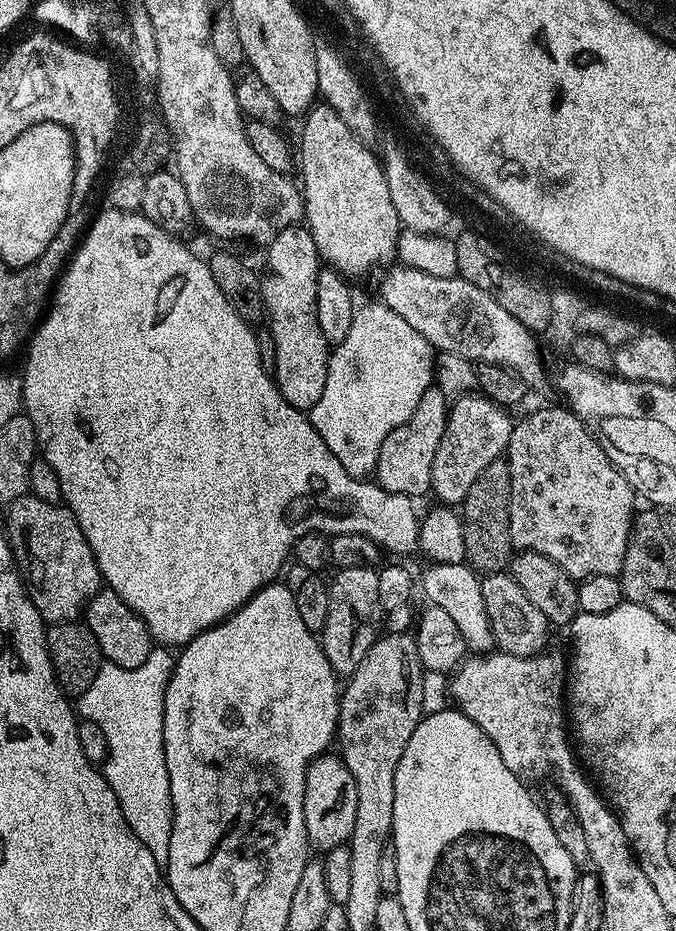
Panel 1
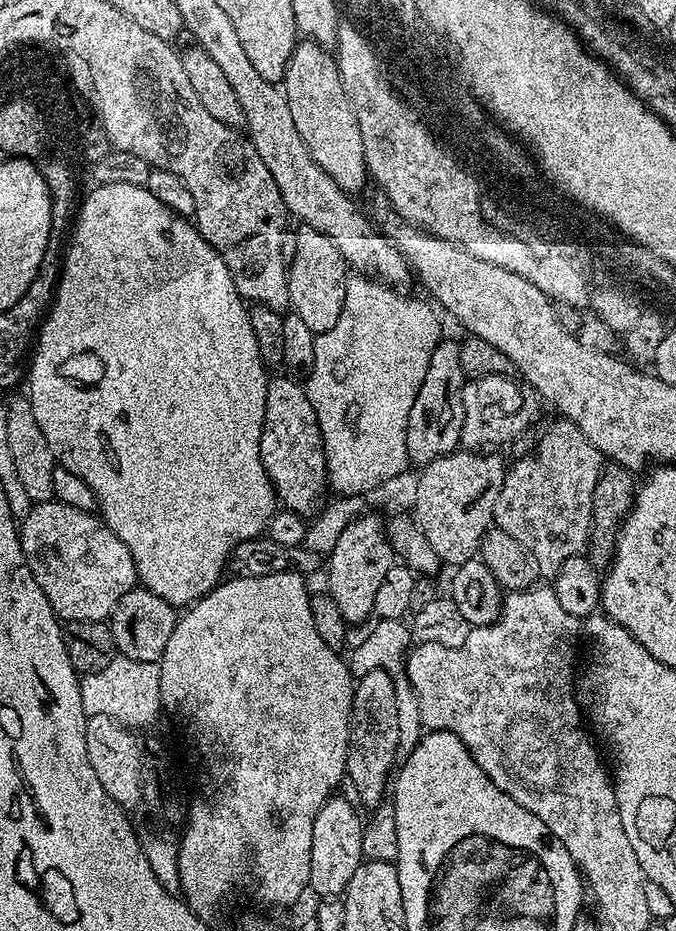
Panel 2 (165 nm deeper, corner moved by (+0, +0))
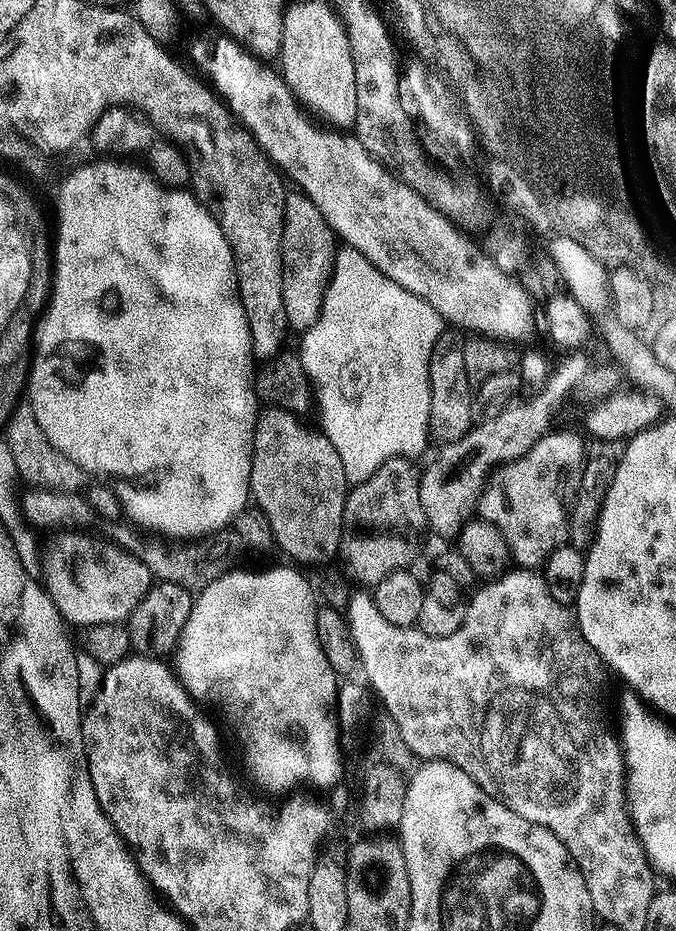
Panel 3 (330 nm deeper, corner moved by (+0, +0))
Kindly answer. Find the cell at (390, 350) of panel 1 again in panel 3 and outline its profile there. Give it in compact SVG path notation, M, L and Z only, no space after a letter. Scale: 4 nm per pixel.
M345 244L335 249L335 255L332 257L332 272L328 278L328 284L324 287L320 317L313 328L307 329L303 333L304 338L300 342L298 355L304 367L304 373L308 376L308 383L312 385L315 411L320 411L319 431L323 432L326 438L330 438L334 450L338 450L338 458L342 458L342 470L346 470L349 485L355 486L366 482L366 478L370 478L370 474L374 474L374 470L378 470L378 466L382 466L394 456L416 458L416 455L427 444L430 444L428 430L428 414L430 412L429 358L434 342L444 334L445 328L446 322L432 306L420 296L403 290L402 286L399 286L393 279L382 274L364 254L360 254L358 250Z

